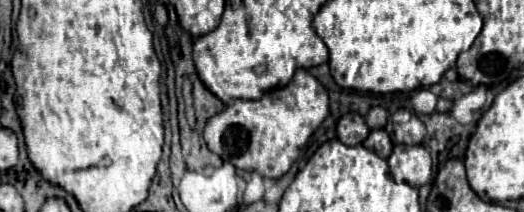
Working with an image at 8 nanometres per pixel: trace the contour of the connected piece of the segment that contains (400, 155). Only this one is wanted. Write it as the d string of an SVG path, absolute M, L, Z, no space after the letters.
M395 145L389 169L395 181L411 187L421 187L431 177L431 155L423 145Z

